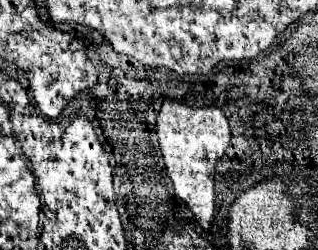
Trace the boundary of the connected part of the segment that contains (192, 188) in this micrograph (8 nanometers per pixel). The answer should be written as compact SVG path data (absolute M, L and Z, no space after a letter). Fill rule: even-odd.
M165 99L161 111L157 113L155 133L167 167L167 175L173 181L177 197L187 203L197 223L207 231L211 227L213 213L215 213L215 183L213 183L215 161L223 157L221 147L227 149L231 141L227 117L215 105L195 109L175 99Z

